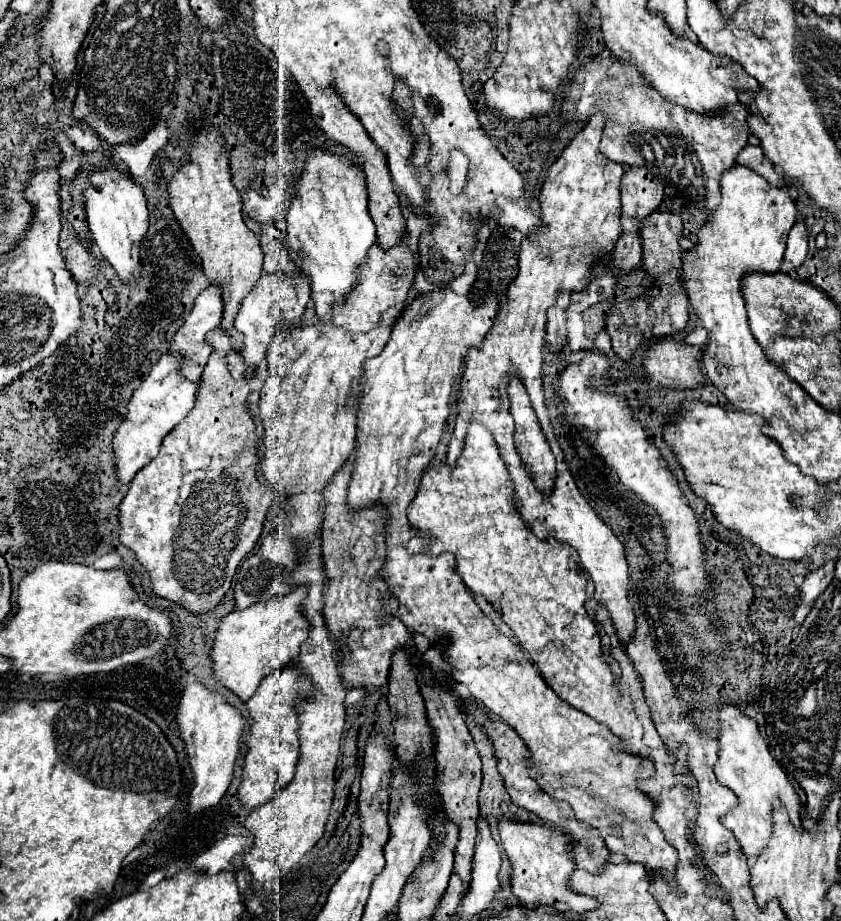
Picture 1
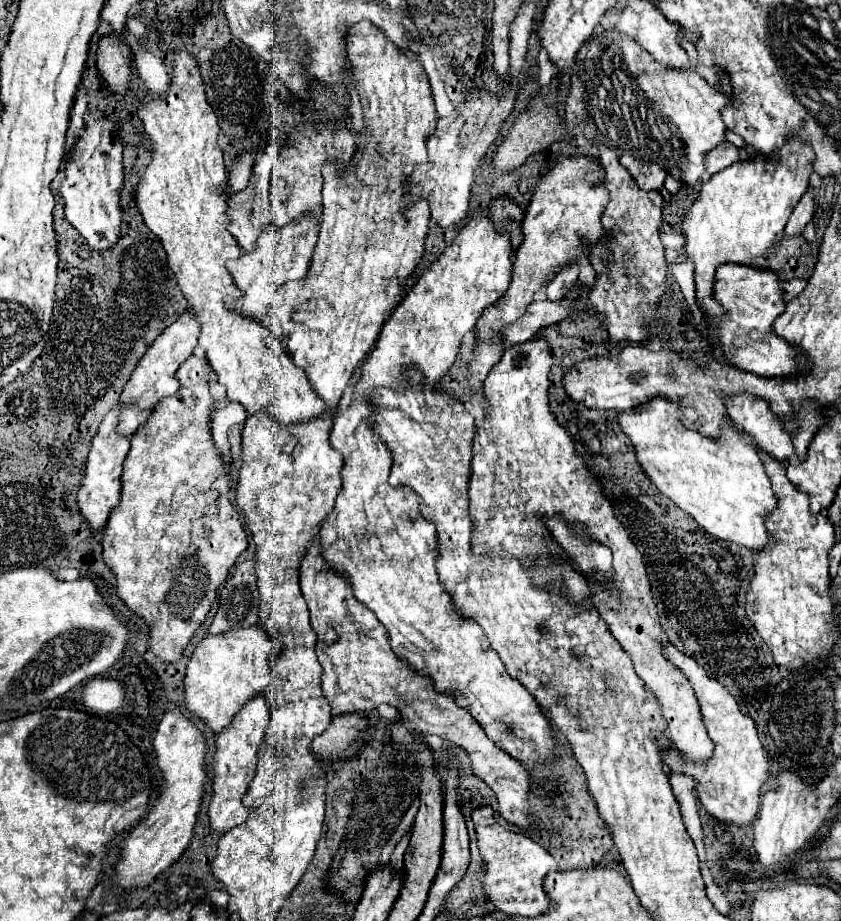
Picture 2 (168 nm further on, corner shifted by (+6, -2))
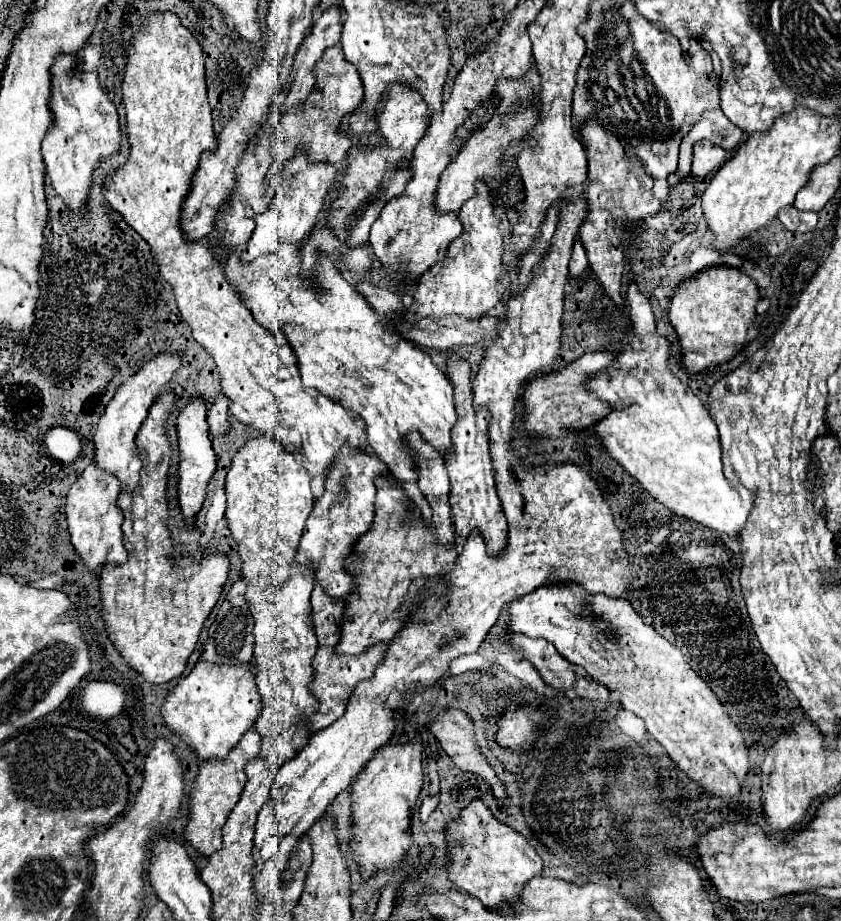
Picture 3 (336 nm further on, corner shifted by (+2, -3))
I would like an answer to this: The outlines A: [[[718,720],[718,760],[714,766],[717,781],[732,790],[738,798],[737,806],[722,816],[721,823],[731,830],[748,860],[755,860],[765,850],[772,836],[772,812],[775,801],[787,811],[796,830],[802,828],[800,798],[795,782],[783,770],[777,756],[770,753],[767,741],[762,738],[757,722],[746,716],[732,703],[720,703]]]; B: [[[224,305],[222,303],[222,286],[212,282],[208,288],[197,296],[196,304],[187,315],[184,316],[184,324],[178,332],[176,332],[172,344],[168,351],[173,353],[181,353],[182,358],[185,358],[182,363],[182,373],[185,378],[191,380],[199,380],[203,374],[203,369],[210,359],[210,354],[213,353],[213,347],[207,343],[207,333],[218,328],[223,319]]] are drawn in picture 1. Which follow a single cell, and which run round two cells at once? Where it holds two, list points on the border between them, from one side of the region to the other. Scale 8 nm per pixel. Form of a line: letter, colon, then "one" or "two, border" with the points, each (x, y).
A: one
B: one

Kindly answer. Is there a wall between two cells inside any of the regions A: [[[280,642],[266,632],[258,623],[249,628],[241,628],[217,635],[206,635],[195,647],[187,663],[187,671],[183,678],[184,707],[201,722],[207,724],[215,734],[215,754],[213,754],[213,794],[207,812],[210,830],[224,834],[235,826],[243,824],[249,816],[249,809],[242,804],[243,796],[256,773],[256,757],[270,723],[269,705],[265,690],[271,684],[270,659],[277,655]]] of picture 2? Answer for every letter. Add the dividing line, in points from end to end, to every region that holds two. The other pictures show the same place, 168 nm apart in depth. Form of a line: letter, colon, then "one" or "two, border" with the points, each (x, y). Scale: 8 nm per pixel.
A: two, border (263, 693), (255, 695), (216, 737)

